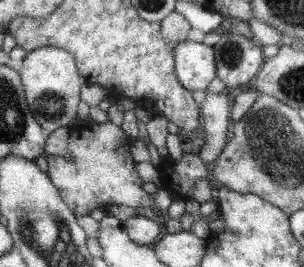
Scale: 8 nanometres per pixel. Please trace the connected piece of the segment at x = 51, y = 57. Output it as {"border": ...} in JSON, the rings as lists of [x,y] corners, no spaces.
{"border":[[[50,46],[28,53],[23,62],[20,70],[22,84],[30,112],[38,124],[50,132],[60,127],[70,127],[71,122],[77,117],[80,90],[84,84],[88,84],[86,78],[80,78],[76,60],[68,51]]]}

